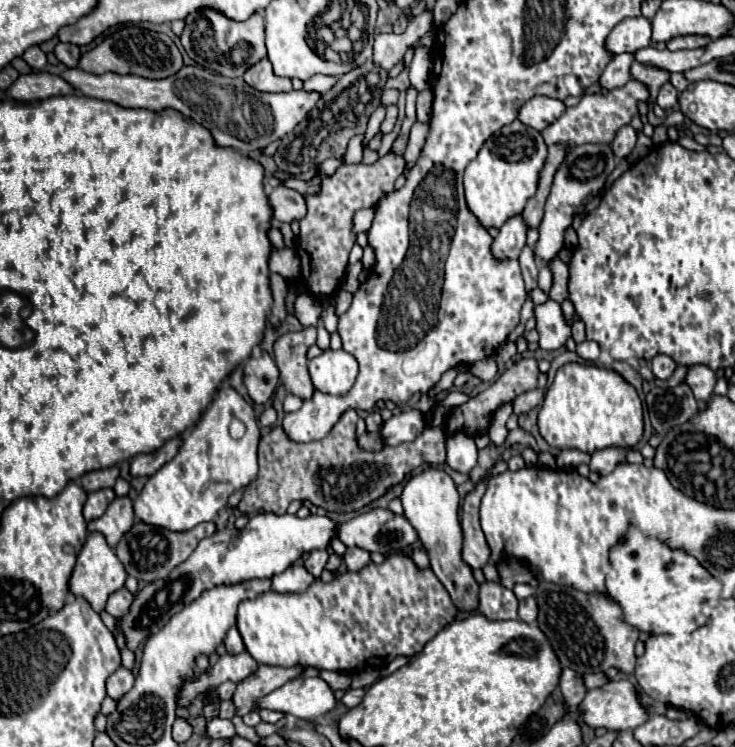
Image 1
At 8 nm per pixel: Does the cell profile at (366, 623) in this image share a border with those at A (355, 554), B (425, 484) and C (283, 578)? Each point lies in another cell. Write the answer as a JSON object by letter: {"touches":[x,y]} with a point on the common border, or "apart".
{"A":{"touches":[359,570]},"B":{"touches":[445,588]},"C":{"touches":[292,592]}}

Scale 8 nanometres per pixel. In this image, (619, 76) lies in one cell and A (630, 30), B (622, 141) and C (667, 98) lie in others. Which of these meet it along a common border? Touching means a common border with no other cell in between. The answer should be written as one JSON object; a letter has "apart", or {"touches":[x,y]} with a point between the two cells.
{"A":{"touches":[624,52]},"B":"apart","C":"apart"}

